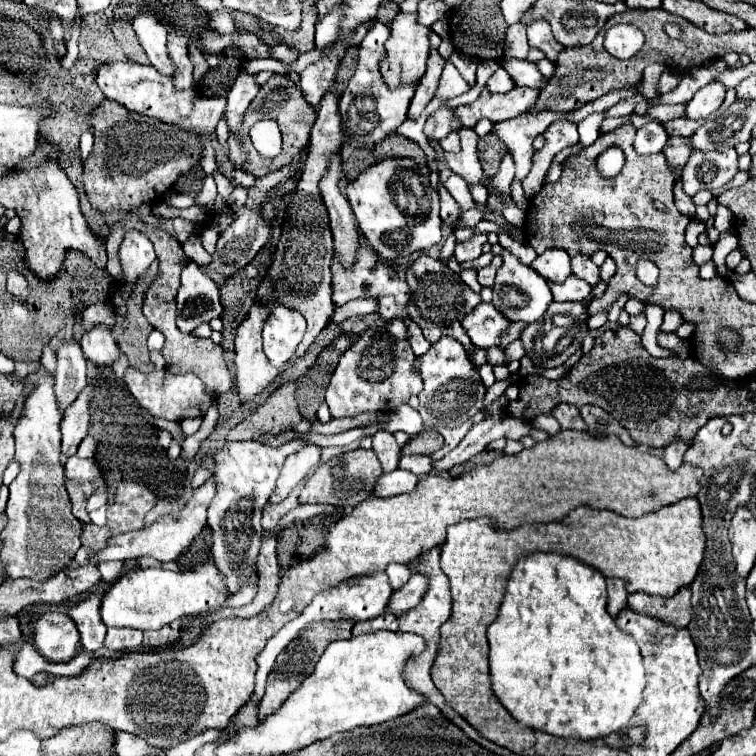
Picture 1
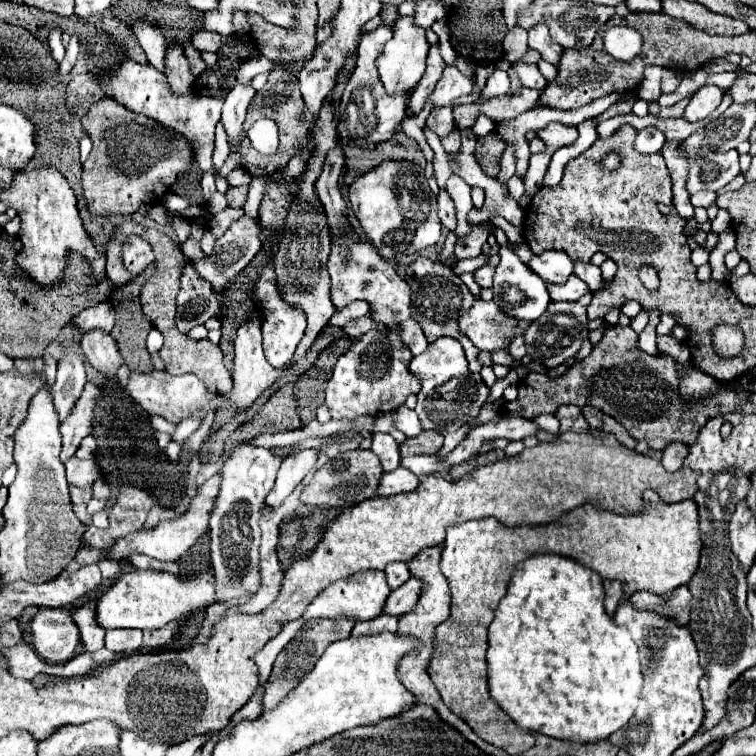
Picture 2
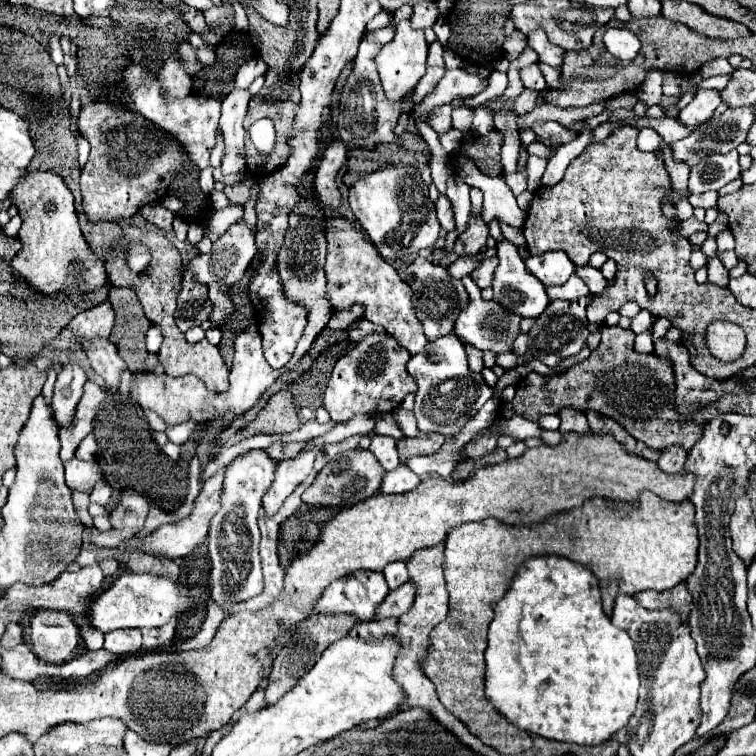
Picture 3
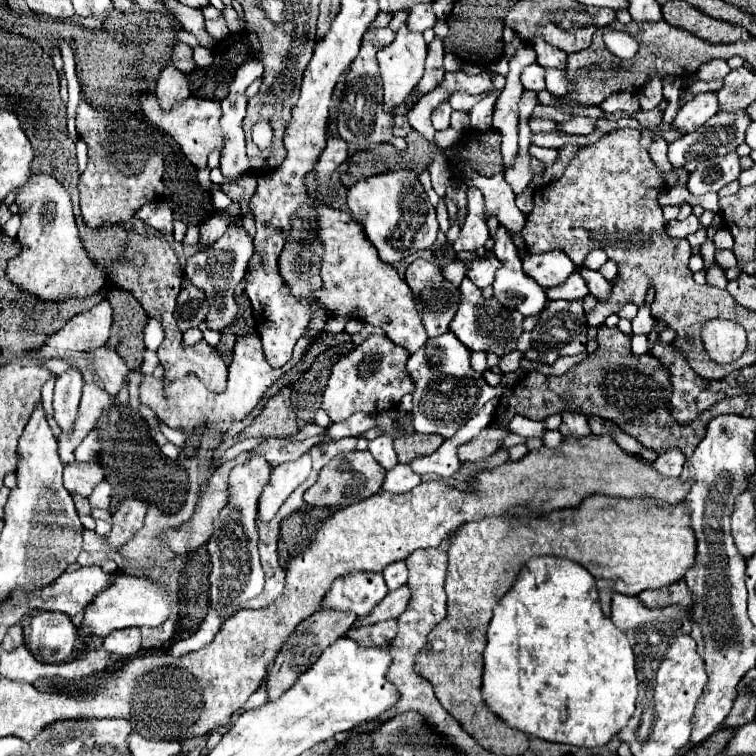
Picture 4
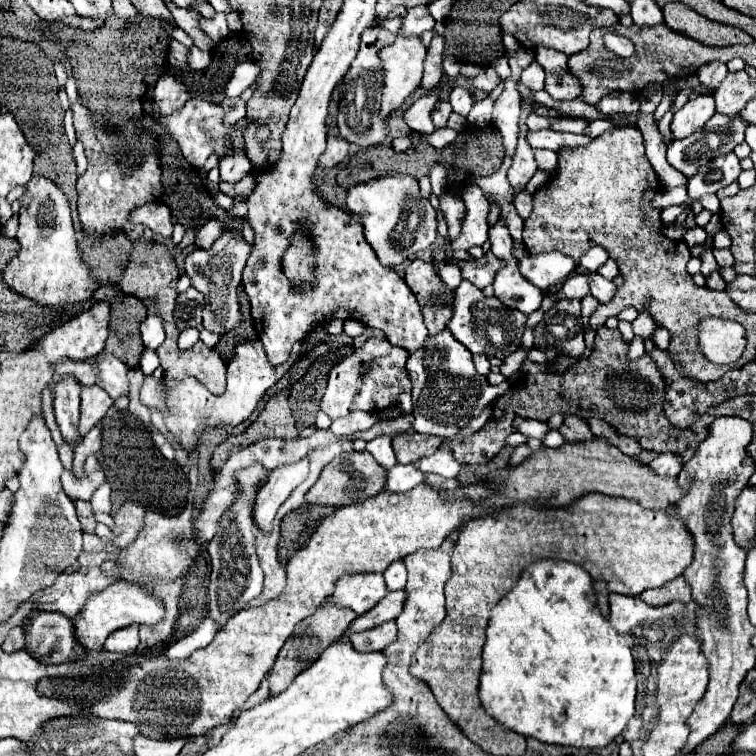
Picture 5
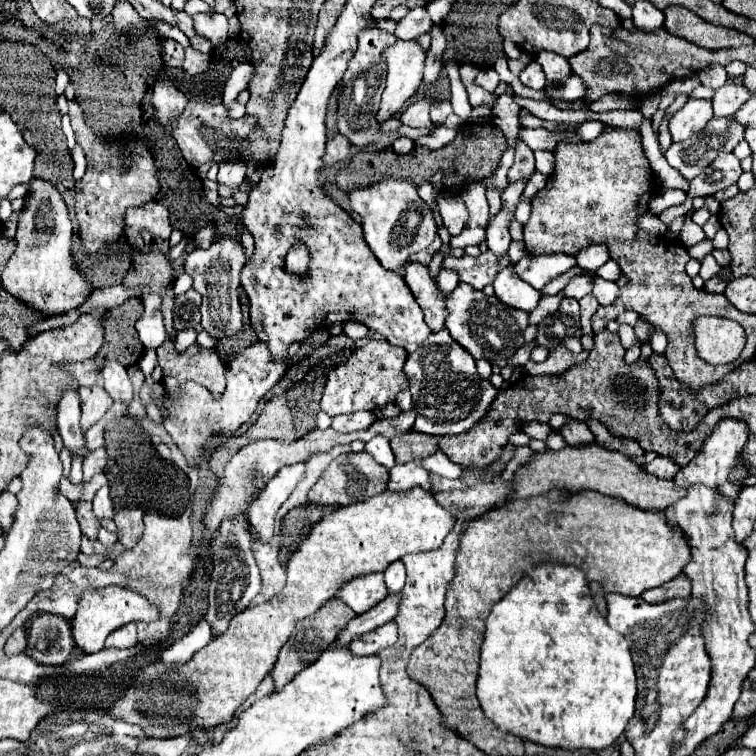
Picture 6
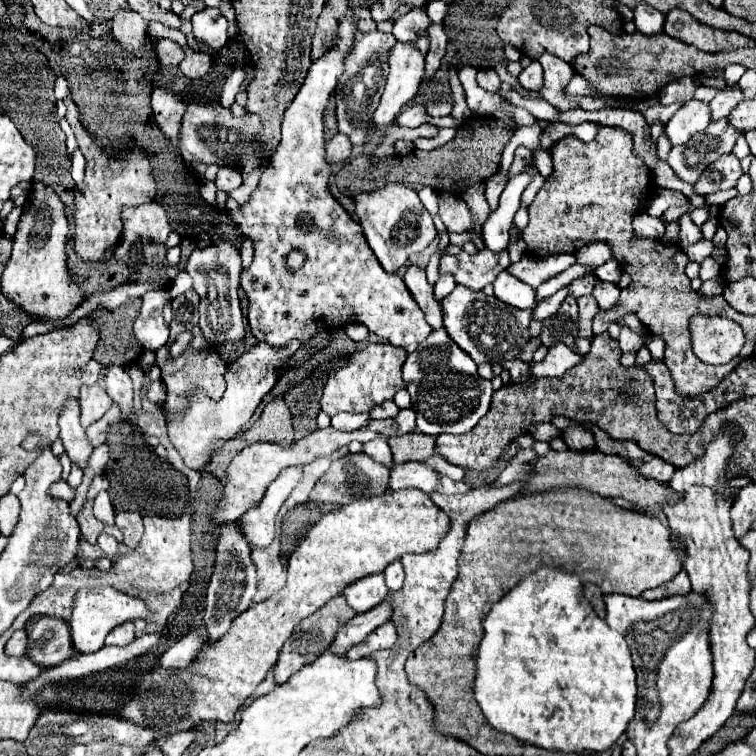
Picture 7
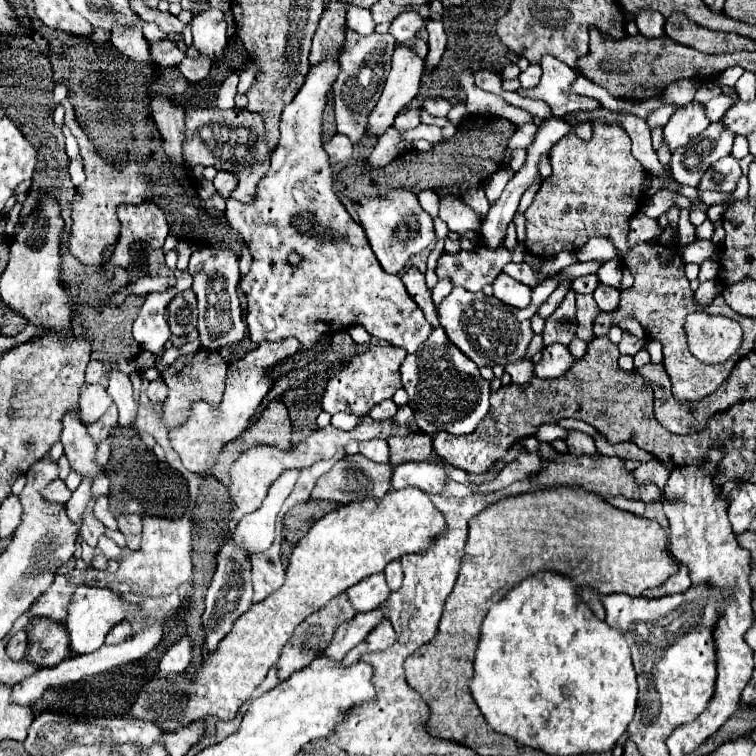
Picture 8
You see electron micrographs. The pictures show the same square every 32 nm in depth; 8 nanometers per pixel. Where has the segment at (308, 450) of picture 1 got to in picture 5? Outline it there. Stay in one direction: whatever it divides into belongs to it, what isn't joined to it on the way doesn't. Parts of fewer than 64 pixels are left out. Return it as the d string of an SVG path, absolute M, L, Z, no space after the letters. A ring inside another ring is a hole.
M306 456L298 462L278 466L274 472L270 472L268 482L260 488L254 504L254 522L258 528L262 528L264 532L270 528L282 502L290 496L290 492L298 484L302 484L308 478L308 470L310 470L310 458Z

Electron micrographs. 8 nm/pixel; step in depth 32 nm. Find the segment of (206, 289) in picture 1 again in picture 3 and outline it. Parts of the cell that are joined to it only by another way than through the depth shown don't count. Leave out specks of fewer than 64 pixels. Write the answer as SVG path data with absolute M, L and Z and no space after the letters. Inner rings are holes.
M184 268L182 276L182 290L178 294L178 308L176 308L176 324L182 332L188 332L194 326L200 326L212 314L214 304L208 296L208 286L200 284L188 268Z

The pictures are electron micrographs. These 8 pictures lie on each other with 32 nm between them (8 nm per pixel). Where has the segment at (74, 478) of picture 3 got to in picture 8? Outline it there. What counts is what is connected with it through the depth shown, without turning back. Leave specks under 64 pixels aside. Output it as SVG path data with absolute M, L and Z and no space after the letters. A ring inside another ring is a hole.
M98 474L98 476L94 478L94 482L92 482L92 496L98 498L100 494L108 494L108 488L110 488L108 478L106 478L104 474ZM54 480L54 484L50 484L50 488L45 488L43 491L43 496L48 500L48 502L68 502L72 492L68 490L68 486L64 484L64 480Z

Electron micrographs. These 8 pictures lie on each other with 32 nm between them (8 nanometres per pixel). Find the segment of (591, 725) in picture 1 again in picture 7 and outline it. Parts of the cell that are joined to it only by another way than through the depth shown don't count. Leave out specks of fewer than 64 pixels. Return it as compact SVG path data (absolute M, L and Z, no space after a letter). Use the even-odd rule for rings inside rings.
M538 568L530 572L516 588L512 588L500 602L496 602L490 610L490 614L484 620L484 638L478 648L478 670L476 670L476 680L474 680L474 696L486 716L486 720L500 732L516 736L522 744L534 744L542 746L546 750L562 750L562 752L582 752L582 750L592 750L592 752L602 752L608 750L626 730L628 722L634 718L634 706L636 706L636 672L630 656L630 648L624 640L624 636L616 630L612 630L606 620L602 620L592 602L584 596L584 584L580 574L574 570L564 570L564 568Z

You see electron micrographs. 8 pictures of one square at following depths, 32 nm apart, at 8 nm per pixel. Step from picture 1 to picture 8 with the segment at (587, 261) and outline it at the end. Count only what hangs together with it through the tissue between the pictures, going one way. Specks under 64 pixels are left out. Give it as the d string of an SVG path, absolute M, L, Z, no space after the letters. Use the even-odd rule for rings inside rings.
M598 284L598 288L594 290L594 298L596 298L596 304L600 306L600 310L604 312L610 312L618 306L618 300L620 300L620 292L608 284Z

